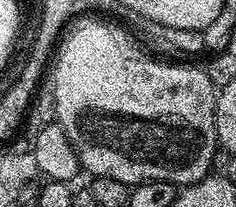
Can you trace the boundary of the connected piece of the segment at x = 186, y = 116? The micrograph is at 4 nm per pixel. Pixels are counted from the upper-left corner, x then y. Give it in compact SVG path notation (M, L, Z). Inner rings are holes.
M93 16L78 21L60 39L59 45L55 50L55 61L51 66L51 74L53 70L51 85L54 88L54 100L51 103L51 109L57 113L57 118L55 118L56 125L61 126L67 136L67 140L71 140L71 144L77 153L77 159L81 162L81 170L84 173L89 173L89 176L93 178L119 180L130 188L147 180L167 180L168 182L174 182L179 188L184 188L194 186L195 183L202 182L205 178L210 177L212 157L218 148L217 133L215 132L215 100L217 99L217 90L213 85L213 81L209 79L208 73L202 67L200 70L197 66L180 66L177 62L180 61L162 60L160 57L150 56L143 49L142 43L138 42L136 37L126 27L114 24L109 20L98 20Z

